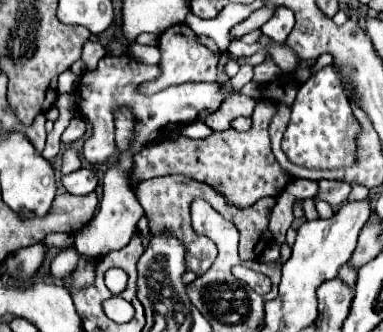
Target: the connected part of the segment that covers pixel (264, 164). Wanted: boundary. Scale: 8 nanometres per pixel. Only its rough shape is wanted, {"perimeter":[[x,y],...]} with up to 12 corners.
{"perimeter":[[261,100],[247,132],[179,136],[135,154],[131,178],[183,174],[247,208],[277,196],[277,166]]}

